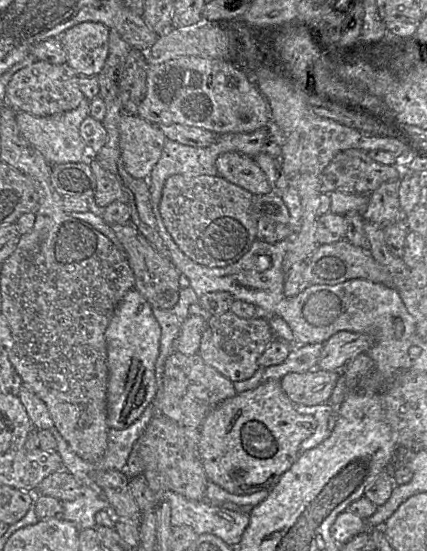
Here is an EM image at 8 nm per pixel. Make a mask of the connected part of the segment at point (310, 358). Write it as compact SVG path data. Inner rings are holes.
M323 343L293 346L284 362L264 369L262 383L271 379L280 380L286 374L314 370L322 348Z

